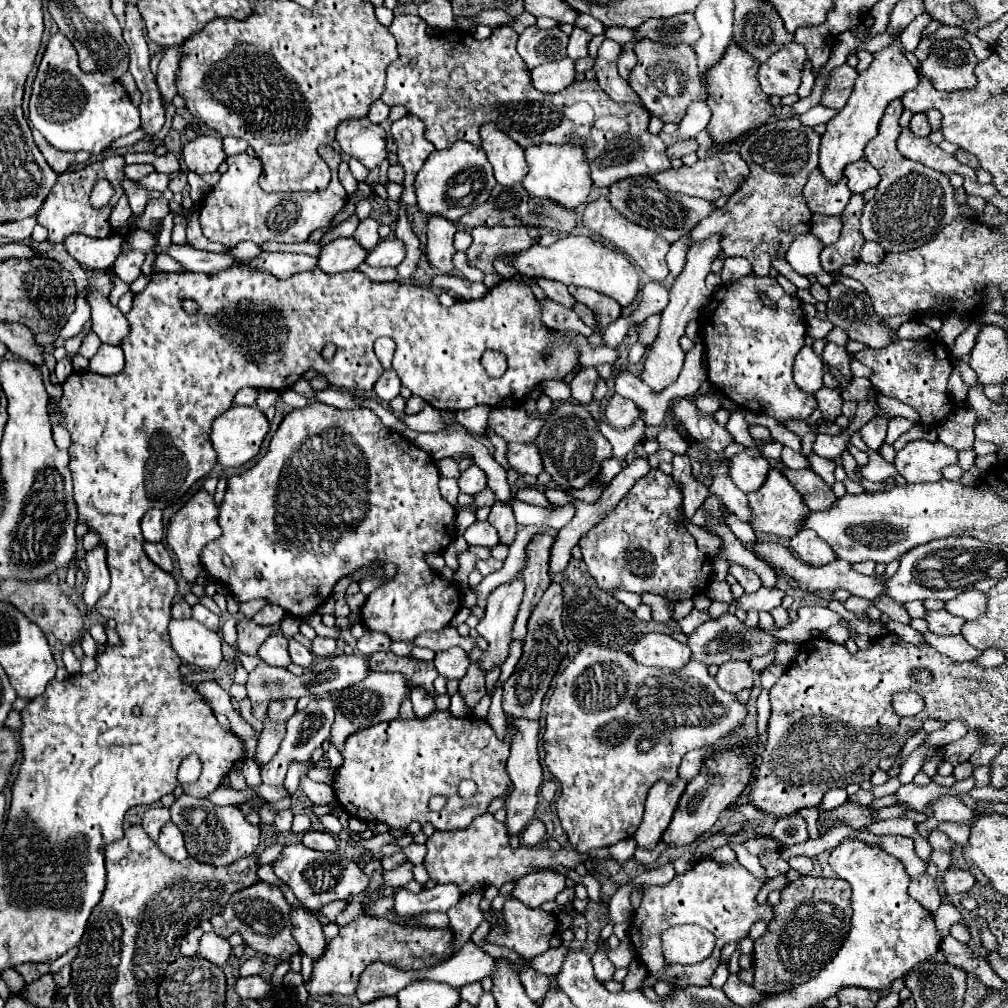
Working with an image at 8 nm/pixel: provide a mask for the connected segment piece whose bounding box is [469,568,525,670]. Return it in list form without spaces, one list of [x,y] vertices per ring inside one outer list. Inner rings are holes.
[[[523,568],[519,570],[513,582],[497,586],[485,606],[485,618],[479,622],[477,632],[489,642],[487,652],[473,650],[471,660],[481,662],[483,670],[489,670],[493,664],[503,664],[507,658],[507,648],[511,644],[511,628],[523,598]]]

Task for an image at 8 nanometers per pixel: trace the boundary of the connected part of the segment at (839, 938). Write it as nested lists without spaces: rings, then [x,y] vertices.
[[[801,876],[781,890],[781,902],[775,906],[775,918],[767,932],[755,940],[753,948],[753,988],[759,992],[783,992],[795,984],[813,978],[829,964],[849,932],[851,886],[845,880],[827,880]]]

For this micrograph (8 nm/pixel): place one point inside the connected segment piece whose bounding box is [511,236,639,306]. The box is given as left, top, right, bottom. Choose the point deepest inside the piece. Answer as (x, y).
(578, 260)

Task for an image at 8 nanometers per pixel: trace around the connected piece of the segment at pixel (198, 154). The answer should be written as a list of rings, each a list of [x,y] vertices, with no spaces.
[[[197,136],[183,146],[183,160],[187,168],[199,176],[215,172],[225,162],[225,158],[227,154],[223,152],[221,138],[217,136]]]

